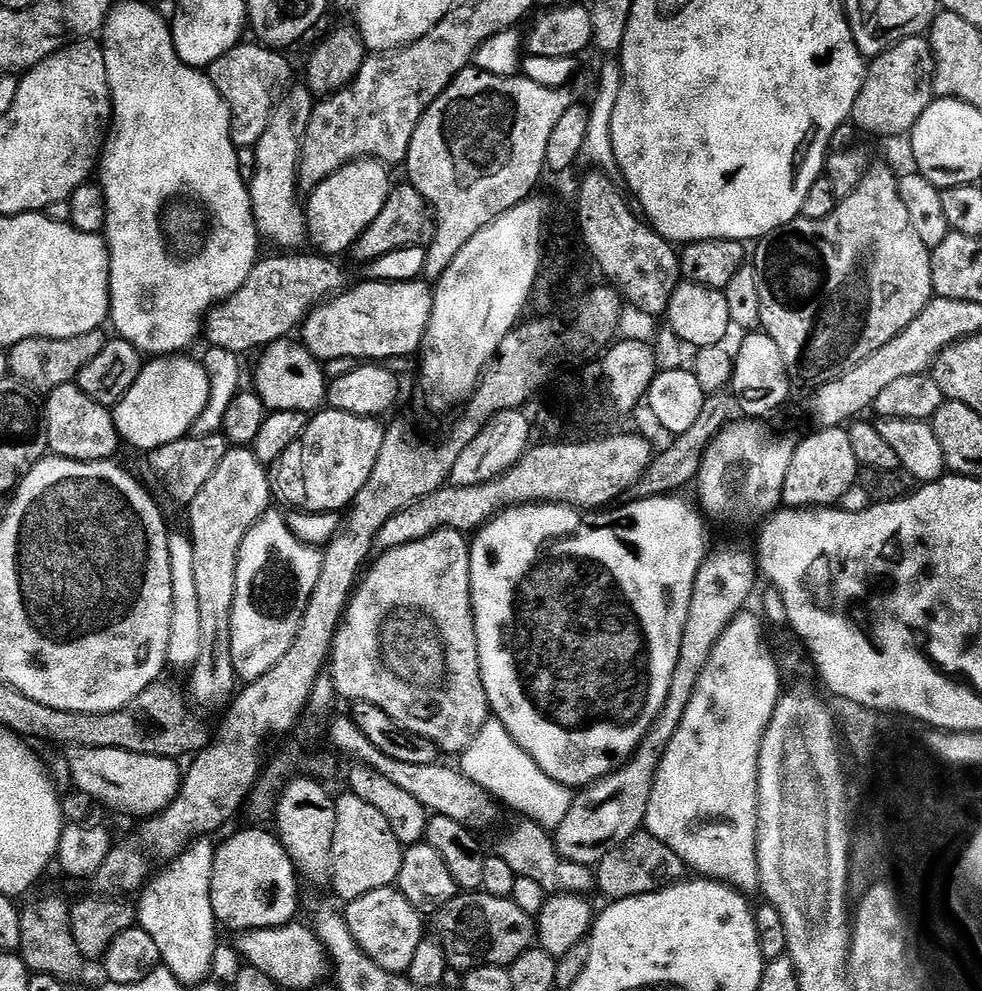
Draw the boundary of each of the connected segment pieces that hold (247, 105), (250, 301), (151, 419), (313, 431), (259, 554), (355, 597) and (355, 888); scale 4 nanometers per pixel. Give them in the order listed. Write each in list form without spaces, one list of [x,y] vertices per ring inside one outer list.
[[[241,42],[226,50],[222,58],[215,60],[206,69],[210,82],[228,104],[232,115],[232,141],[240,150],[255,149],[262,134],[266,134],[266,126],[270,126],[278,101],[293,83],[292,64],[284,57],[287,55],[283,51],[259,42],[248,43]]]
[[[276,254],[269,260],[261,259],[257,263],[256,269],[250,274],[238,291],[223,304],[219,305],[216,311],[209,315],[206,321],[206,340],[214,348],[230,350],[237,354],[263,350],[268,345],[291,337],[292,331],[299,329],[304,321],[311,315],[313,309],[319,308],[329,298],[335,297],[341,291],[339,289],[344,284],[344,272],[339,268],[335,259],[323,254],[311,254],[312,256],[300,256],[304,254]]]
[[[176,356],[173,358],[156,358],[151,362],[145,363],[144,369],[138,374],[138,382],[134,382],[134,386],[130,386],[130,390],[126,393],[124,397],[121,398],[119,404],[115,405],[114,415],[116,418],[116,429],[118,430],[118,434],[120,435],[121,441],[125,445],[128,444],[132,448],[141,448],[144,451],[144,454],[151,454],[155,448],[161,448],[162,446],[166,446],[170,442],[174,442],[175,440],[183,440],[185,436],[189,435],[192,431],[192,427],[194,426],[194,422],[199,416],[202,414],[202,410],[206,410],[206,402],[209,398],[209,382],[208,375],[206,374],[206,370],[204,369],[203,363],[197,362],[196,364],[192,360],[184,360],[188,358],[183,358],[180,356]]]
[[[334,407],[321,410],[307,421],[305,430],[271,465],[270,479],[275,503],[301,512],[343,513],[366,486],[378,453],[385,425],[371,416],[355,416]]]
[[[276,506],[269,507],[246,534],[238,554],[230,653],[231,667],[241,681],[262,678],[294,646],[310,594],[314,594],[318,582],[320,557],[321,553],[313,545],[304,544],[294,535],[288,528],[287,515]]]
[[[443,528],[426,538],[411,540],[406,546],[398,546],[394,550],[377,555],[375,560],[371,567],[363,573],[356,591],[352,593],[352,601],[348,604],[348,611],[344,613],[344,620],[341,622],[332,643],[330,657],[332,684],[336,687],[337,694],[345,696],[348,702],[361,700],[362,702],[370,702],[370,706],[378,706],[378,710],[390,714],[390,718],[398,727],[406,729],[407,732],[418,734],[436,744],[441,753],[463,754],[471,747],[476,735],[480,733],[482,726],[490,718],[488,699],[486,698],[486,690],[482,686],[482,674],[480,673],[476,616],[472,613],[469,541],[466,539],[465,533],[456,532],[453,528]]]
[[[350,790],[345,796],[337,795],[336,825],[334,826],[334,854],[332,855],[332,874],[330,888],[333,888],[344,902],[354,898],[362,898],[362,894],[370,894],[370,890],[382,890],[395,885],[398,870],[402,870],[404,848],[394,838],[394,830],[390,830],[390,822],[374,810],[362,798],[358,798]]]

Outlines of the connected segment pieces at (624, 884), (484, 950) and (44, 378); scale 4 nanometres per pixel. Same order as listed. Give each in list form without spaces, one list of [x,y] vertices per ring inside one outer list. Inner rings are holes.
[[[647,830],[636,832],[622,846],[610,850],[606,858],[602,858],[595,865],[596,888],[604,891],[609,901],[625,900],[635,896],[645,896],[651,892],[661,892],[669,888],[671,884],[677,883],[686,876],[686,865],[666,842],[654,838],[654,834]]]
[[[483,890],[464,892],[451,900],[435,921],[438,939],[453,965],[489,964],[508,968],[536,943],[536,922],[510,898],[494,898]]]
[[[95,328],[90,330],[90,334],[78,334],[74,338],[26,338],[8,352],[11,375],[41,394],[73,383],[82,366],[87,366],[102,351],[102,346],[108,344],[110,336],[106,333],[107,331]]]

